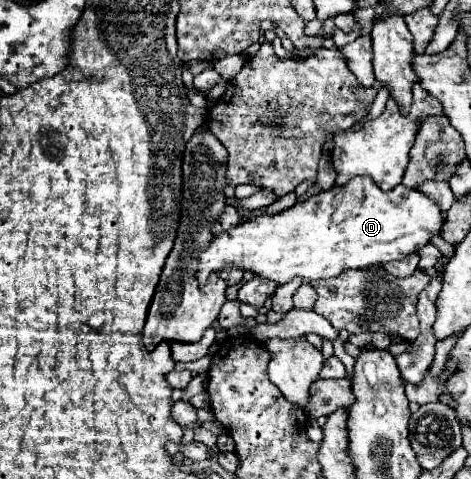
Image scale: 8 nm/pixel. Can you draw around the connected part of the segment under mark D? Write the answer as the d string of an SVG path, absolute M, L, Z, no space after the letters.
M355 176L345 186L333 186L327 192L319 192L307 202L295 204L281 214L241 222L233 230L219 234L217 238L213 238L211 246L203 254L199 254L197 280L199 286L203 286L211 272L219 272L227 264L251 270L257 276L275 280L277 284L285 284L295 276L301 276L309 282L319 278L333 278L347 268L367 268L375 264L387 264L391 260L403 260L407 254L419 252L427 242L431 242L433 236L441 234L445 224L447 216L443 214L439 204L419 190L397 184L391 192L383 192L379 186L375 186L373 178Z

